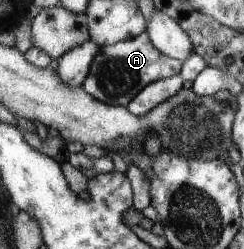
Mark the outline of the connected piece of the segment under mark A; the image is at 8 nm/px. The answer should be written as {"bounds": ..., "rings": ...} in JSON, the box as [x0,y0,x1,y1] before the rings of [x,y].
{"bounds":[81,30,182,105],"rings":[[[146,30],[138,37],[99,48],[100,51],[97,57],[94,57],[93,65],[90,65],[89,75],[81,86],[86,93],[97,98],[98,101],[105,102],[106,105],[128,105],[148,84],[179,75],[181,72],[182,62],[158,50],[150,41]]]}

